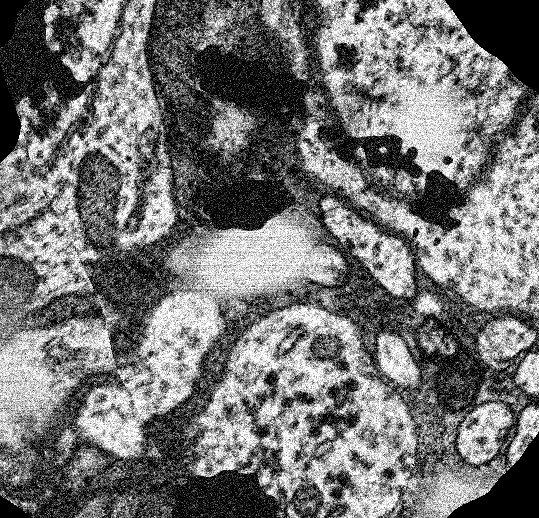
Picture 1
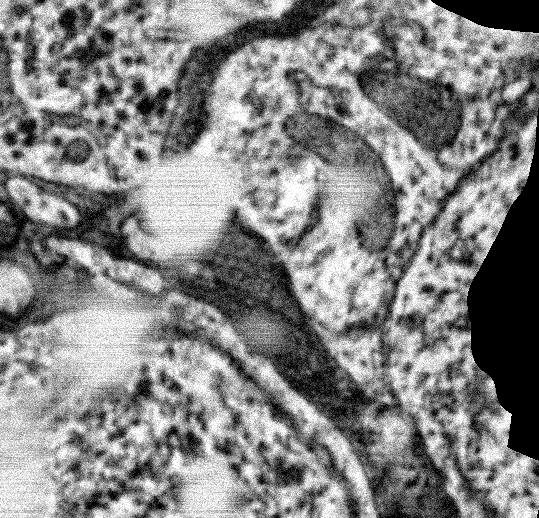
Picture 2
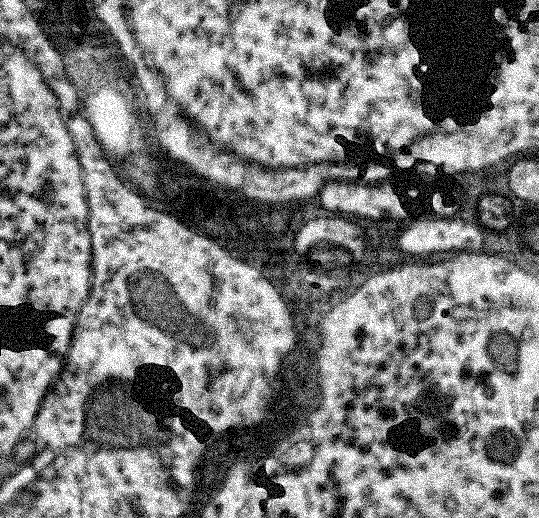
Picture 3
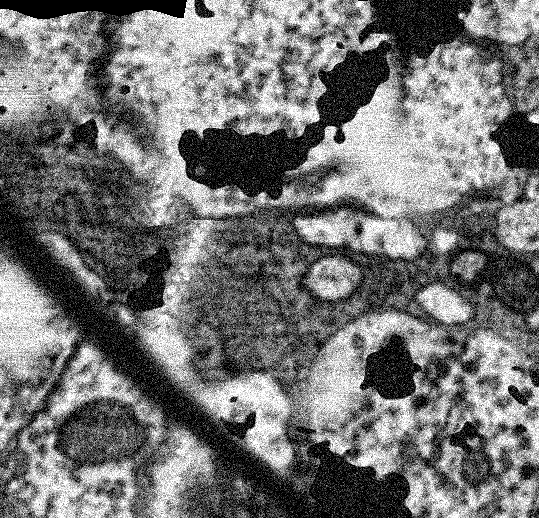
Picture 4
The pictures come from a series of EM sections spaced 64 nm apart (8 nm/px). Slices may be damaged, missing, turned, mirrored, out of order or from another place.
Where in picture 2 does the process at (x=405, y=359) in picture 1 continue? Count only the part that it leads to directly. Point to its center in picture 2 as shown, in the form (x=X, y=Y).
(x=36, y=203)

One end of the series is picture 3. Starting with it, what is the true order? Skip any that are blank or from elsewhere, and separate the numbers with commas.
3, 2, 4, 1

